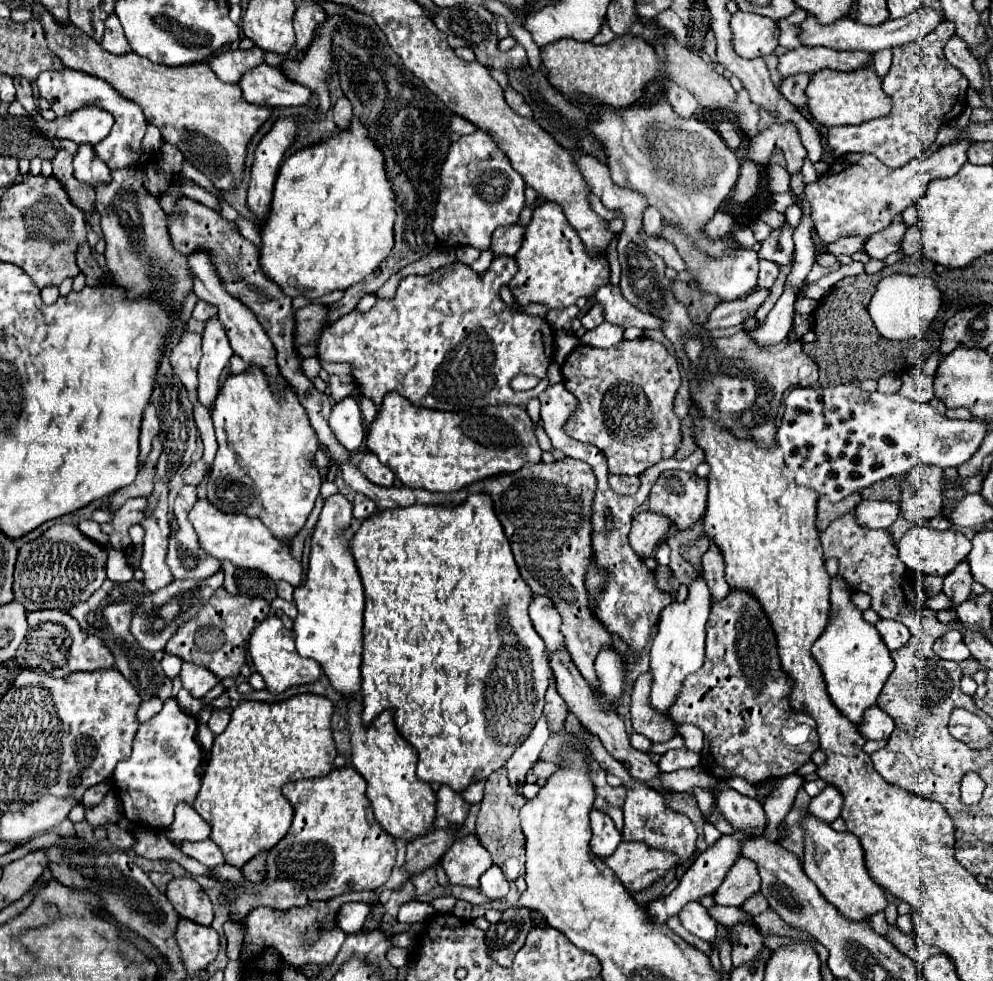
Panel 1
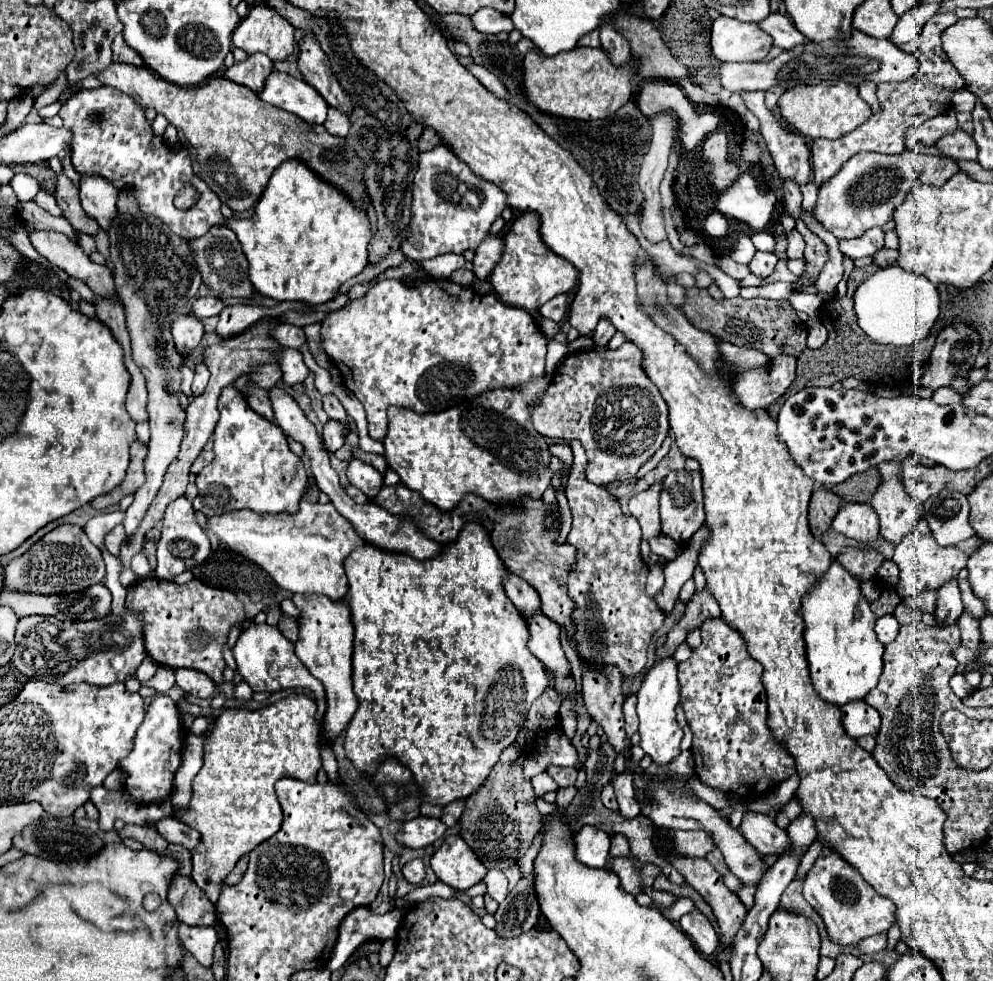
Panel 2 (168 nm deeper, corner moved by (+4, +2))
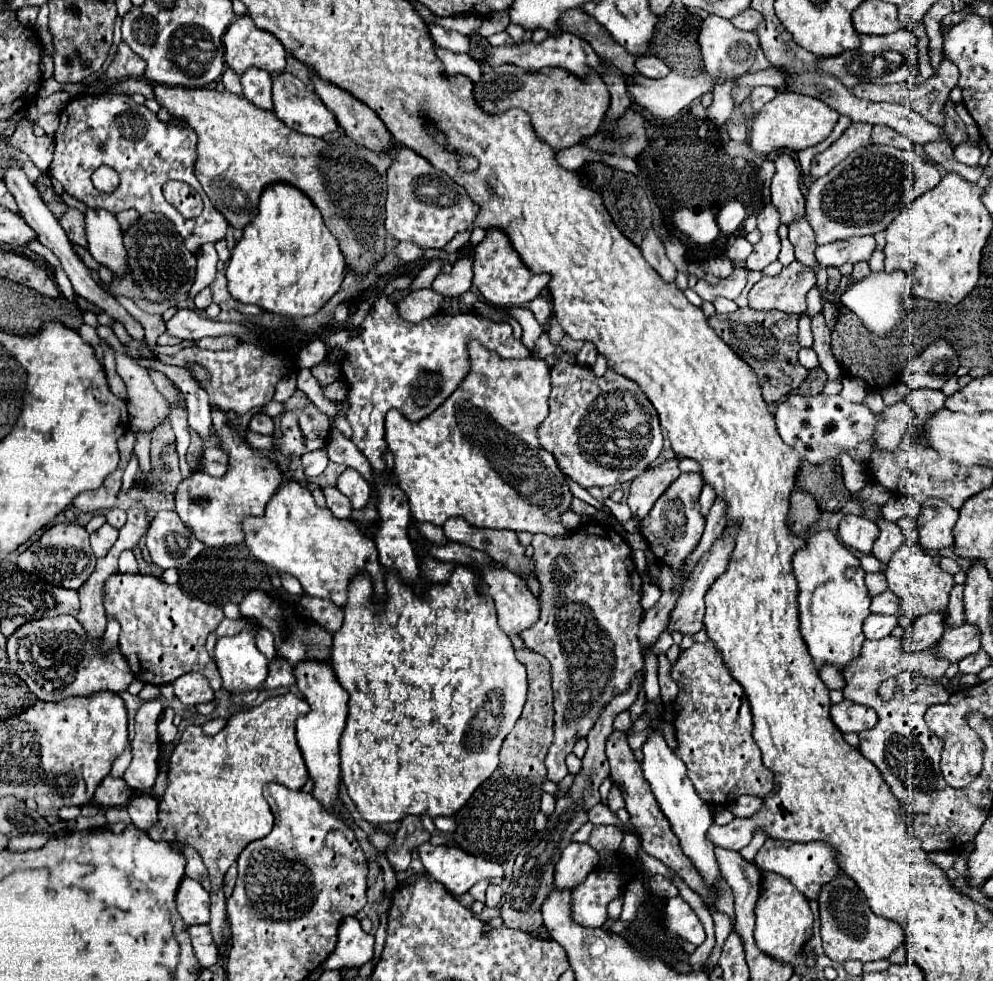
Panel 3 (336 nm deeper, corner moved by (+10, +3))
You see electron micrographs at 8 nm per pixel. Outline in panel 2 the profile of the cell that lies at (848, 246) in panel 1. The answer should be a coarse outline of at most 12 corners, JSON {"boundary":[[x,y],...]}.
{"boundary":[[802,219],[796,231],[806,241],[806,271],[792,291],[814,285],[826,263],[826,245]]}

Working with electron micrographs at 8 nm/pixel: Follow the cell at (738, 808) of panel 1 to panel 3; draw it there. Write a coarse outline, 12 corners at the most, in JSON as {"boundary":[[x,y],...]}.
{"boundary":[[768,838],[754,862],[810,900],[840,866],[820,842]]}

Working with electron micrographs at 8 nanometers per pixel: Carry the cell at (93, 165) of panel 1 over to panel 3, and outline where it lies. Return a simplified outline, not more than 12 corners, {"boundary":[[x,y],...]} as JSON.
{"boundary":[[86,208],[88,250],[114,274],[126,270],[112,212]]}

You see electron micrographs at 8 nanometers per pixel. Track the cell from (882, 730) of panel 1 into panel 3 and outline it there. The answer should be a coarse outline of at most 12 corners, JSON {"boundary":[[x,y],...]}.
{"boundary":[[850,700],[830,708],[832,722],[844,734],[868,730],[874,710]]}

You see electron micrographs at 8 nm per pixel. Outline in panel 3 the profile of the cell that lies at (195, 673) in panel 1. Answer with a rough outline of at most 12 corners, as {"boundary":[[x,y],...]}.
{"boundary":[[202,674],[172,682],[176,698],[188,706],[210,702],[214,690]]}

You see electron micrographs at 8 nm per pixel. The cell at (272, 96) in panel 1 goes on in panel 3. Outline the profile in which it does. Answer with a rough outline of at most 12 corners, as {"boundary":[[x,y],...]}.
{"boundary":[[282,72],[272,80],[274,114],[308,136],[338,128],[312,86]]}

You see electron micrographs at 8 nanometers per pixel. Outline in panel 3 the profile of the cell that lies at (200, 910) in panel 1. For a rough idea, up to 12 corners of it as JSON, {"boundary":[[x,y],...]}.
{"boundary":[[182,878],[176,908],[188,926],[210,922],[210,896]]}

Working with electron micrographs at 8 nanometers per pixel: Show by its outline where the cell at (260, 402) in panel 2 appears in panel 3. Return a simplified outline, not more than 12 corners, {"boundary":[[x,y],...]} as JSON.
{"boundary":[[252,414],[248,428],[260,434],[274,432],[268,414]]}

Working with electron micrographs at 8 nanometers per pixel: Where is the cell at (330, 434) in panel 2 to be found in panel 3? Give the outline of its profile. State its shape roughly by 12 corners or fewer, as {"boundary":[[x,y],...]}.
{"boundary":[[326,448],[302,456],[308,476],[318,476],[328,466]]}

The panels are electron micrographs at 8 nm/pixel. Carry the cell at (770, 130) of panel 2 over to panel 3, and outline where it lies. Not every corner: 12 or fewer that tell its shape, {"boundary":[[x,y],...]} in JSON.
{"boundary":[[788,152],[772,156],[772,204],[782,224],[804,212],[802,174]]}

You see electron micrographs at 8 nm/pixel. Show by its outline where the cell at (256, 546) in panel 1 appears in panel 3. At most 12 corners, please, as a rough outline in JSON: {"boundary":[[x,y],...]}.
{"boundary":[[286,482],[244,544],[304,592],[346,604],[352,574],[386,594],[374,540]]}

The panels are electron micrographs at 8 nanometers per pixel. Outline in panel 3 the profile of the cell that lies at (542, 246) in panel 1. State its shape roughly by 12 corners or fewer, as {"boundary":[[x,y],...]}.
{"boundary":[[504,230],[474,248],[474,286],[496,308],[540,296],[528,270]]}

